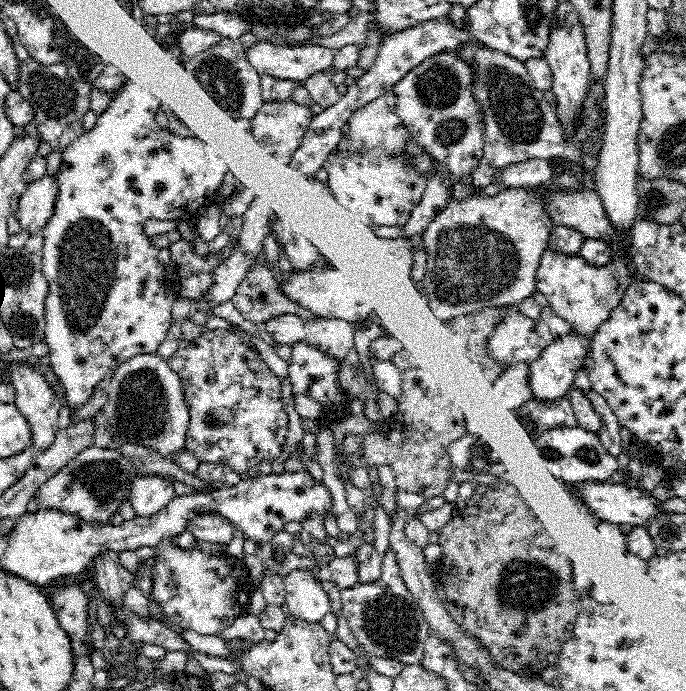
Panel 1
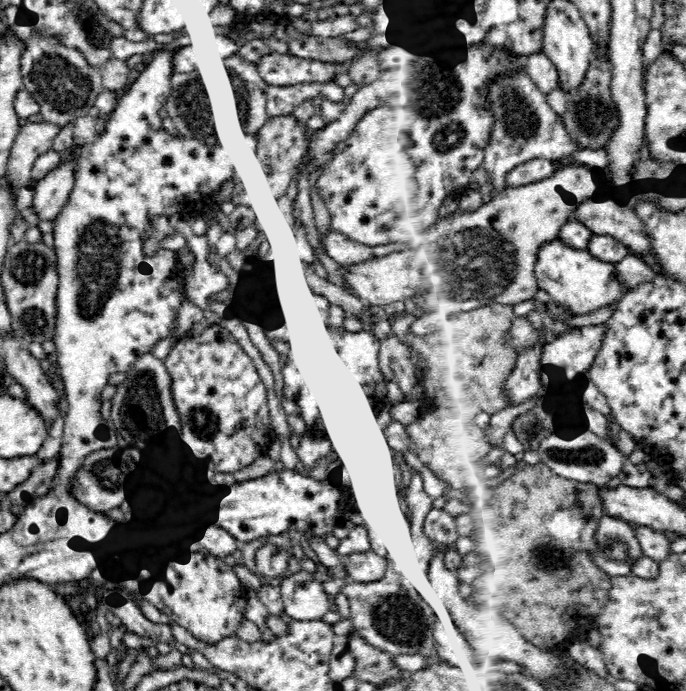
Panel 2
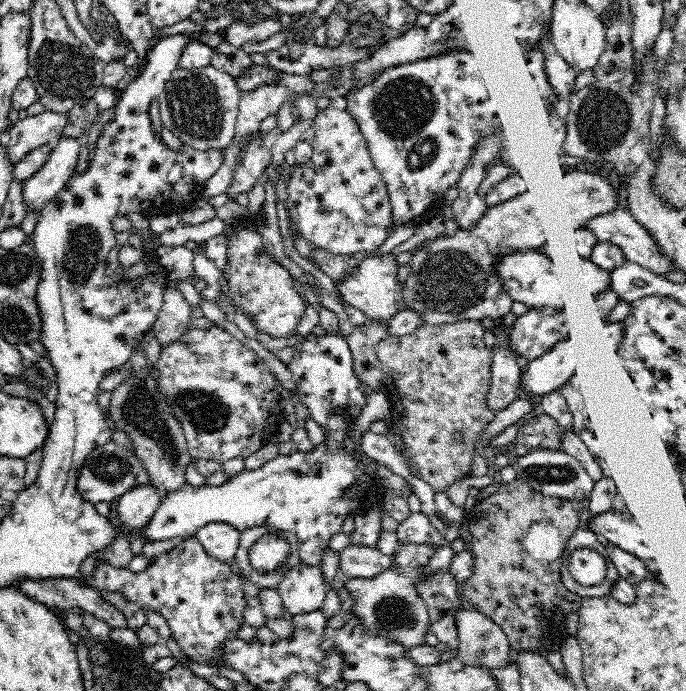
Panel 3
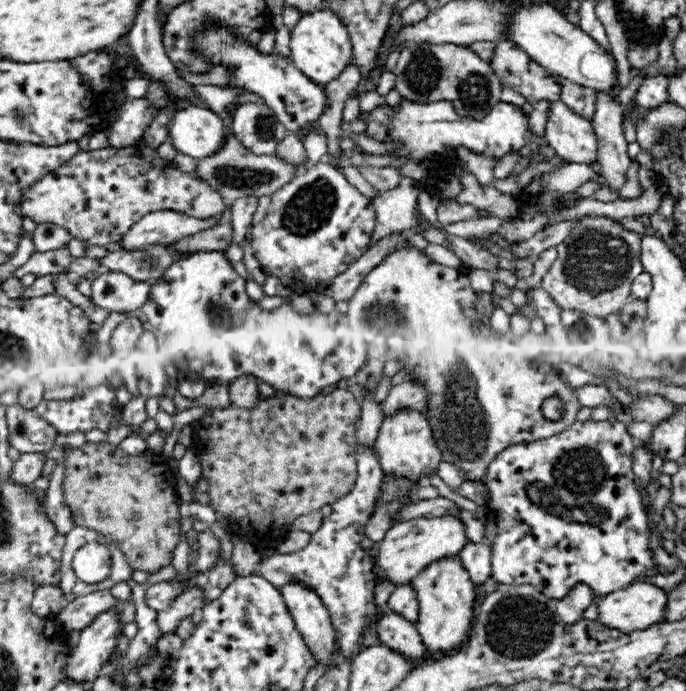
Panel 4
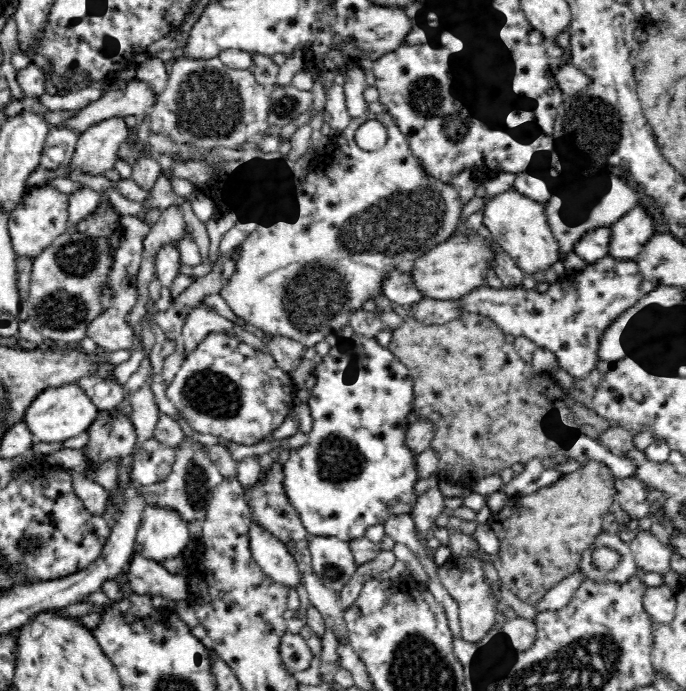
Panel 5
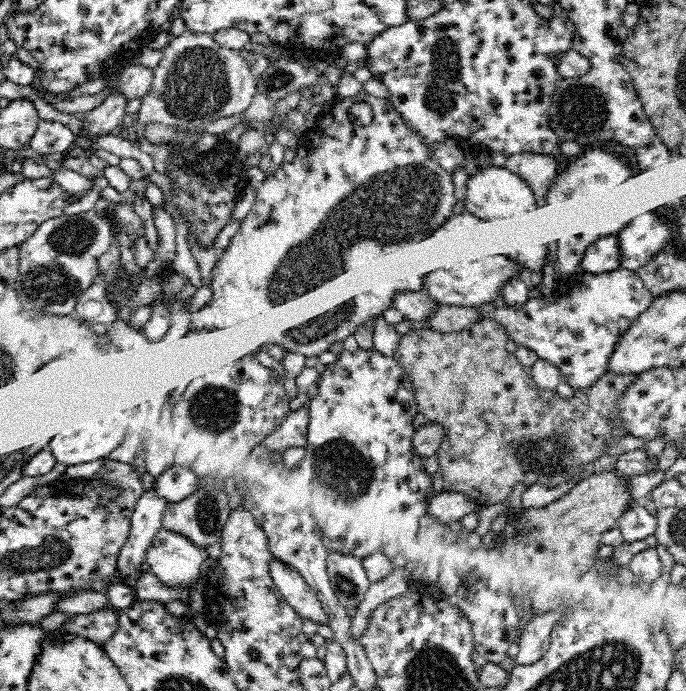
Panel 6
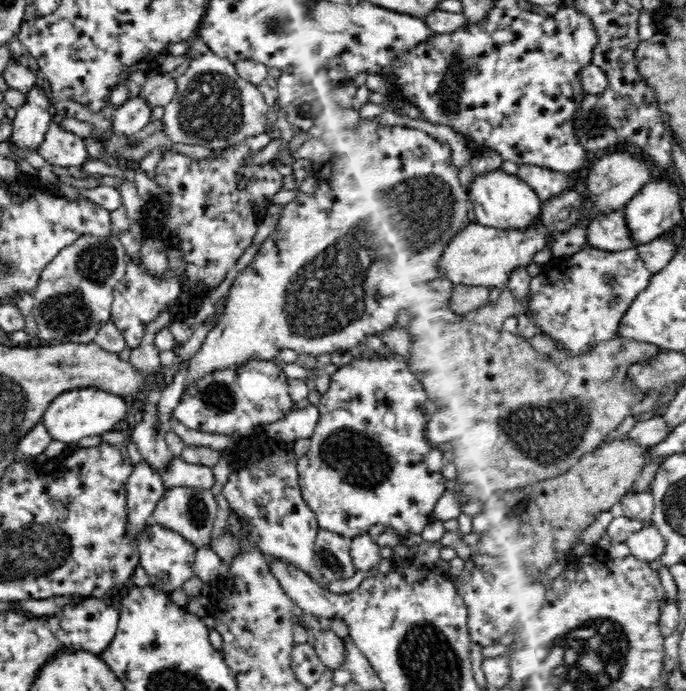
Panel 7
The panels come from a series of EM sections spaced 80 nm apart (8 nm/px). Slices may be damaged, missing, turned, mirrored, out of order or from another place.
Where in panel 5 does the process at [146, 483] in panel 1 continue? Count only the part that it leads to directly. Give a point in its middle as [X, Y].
[163, 533]

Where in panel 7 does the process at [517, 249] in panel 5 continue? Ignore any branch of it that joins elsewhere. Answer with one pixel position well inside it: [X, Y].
[500, 200]

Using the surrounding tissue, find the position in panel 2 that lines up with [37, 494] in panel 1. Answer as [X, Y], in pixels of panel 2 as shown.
[43, 491]

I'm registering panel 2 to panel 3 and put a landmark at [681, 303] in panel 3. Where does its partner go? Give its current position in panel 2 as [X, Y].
[682, 295]

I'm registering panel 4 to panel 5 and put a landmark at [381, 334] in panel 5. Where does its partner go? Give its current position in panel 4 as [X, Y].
[355, 384]

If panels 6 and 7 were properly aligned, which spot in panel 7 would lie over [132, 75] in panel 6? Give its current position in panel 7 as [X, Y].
[143, 92]

